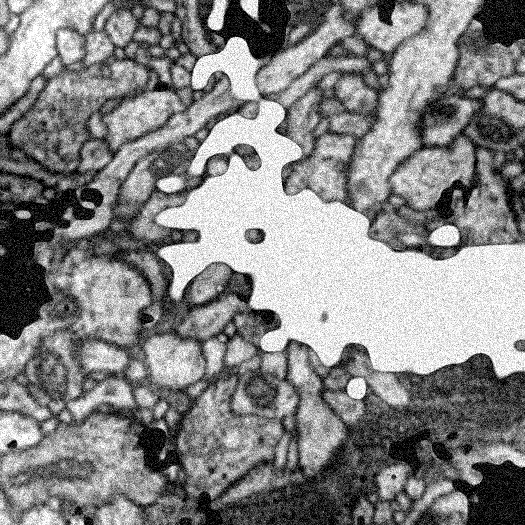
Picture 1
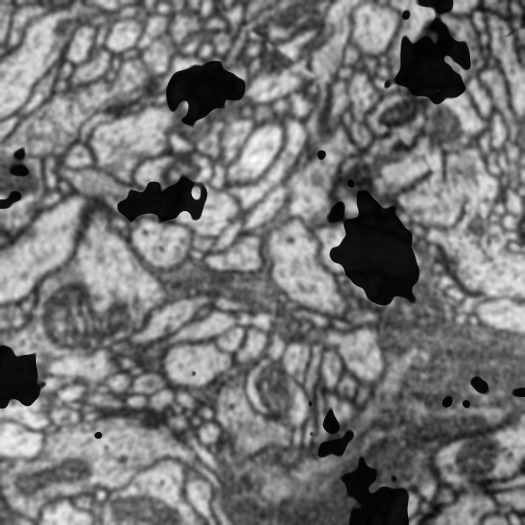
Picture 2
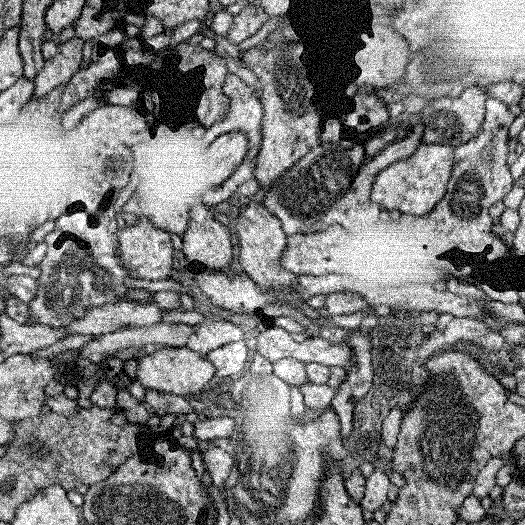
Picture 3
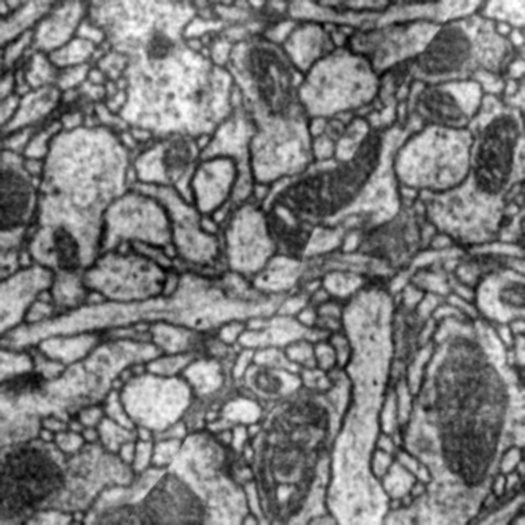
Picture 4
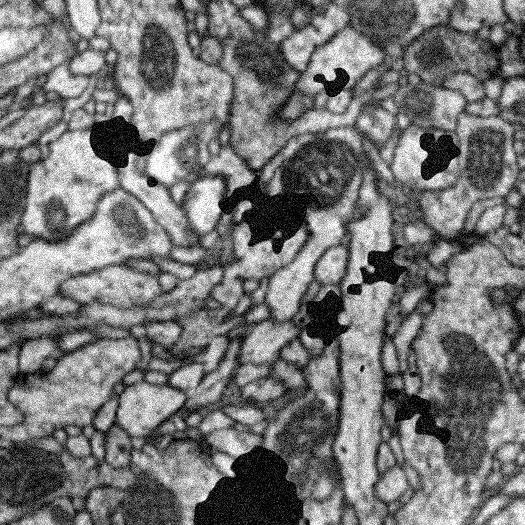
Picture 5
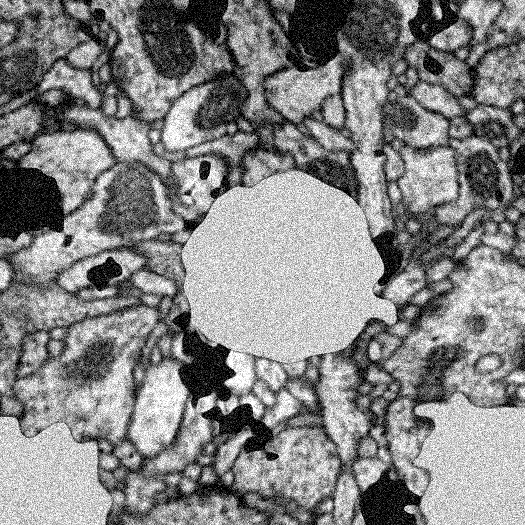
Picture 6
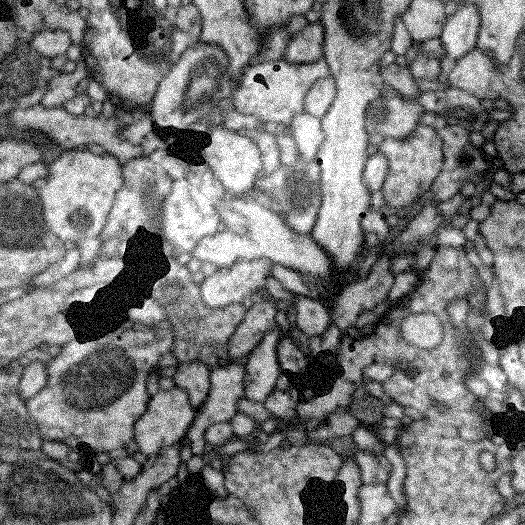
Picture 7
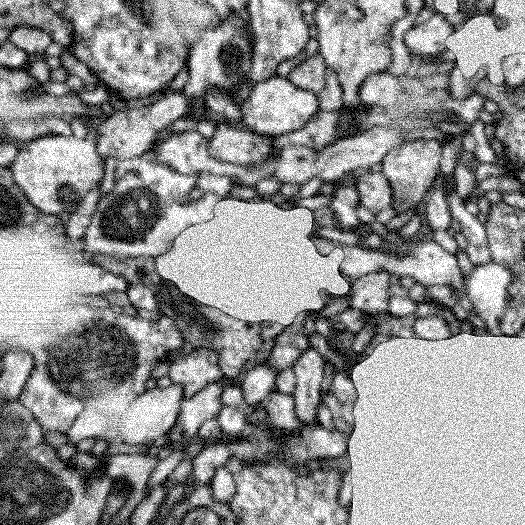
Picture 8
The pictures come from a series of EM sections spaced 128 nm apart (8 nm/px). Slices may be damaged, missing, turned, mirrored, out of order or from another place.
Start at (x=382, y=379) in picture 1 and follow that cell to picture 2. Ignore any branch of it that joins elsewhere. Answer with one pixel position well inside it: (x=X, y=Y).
(x=361, y=352)

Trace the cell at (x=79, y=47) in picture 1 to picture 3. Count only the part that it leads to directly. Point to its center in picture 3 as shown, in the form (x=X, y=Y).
(x=67, y=8)

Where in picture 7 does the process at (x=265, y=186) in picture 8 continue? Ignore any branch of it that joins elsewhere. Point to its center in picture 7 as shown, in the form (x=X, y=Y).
(x=267, y=142)

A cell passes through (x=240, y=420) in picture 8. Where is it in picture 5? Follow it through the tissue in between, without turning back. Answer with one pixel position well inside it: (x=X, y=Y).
(x=264, y=391)

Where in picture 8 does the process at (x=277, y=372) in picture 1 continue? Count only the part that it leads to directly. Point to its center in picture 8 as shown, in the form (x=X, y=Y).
(x=282, y=412)

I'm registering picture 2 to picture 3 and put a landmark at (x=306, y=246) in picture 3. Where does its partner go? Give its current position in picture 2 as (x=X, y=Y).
(x=326, y=241)

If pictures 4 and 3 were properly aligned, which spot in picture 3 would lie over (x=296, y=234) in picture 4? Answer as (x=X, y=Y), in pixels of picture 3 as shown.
(x=295, y=219)

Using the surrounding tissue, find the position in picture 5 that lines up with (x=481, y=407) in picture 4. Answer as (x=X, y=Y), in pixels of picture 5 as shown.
(x=478, y=404)

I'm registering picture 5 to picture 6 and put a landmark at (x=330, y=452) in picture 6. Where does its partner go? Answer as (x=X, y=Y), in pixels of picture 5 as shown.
(x=340, y=457)

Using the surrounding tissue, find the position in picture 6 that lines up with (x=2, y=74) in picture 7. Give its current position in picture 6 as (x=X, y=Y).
(x=1, y=64)

